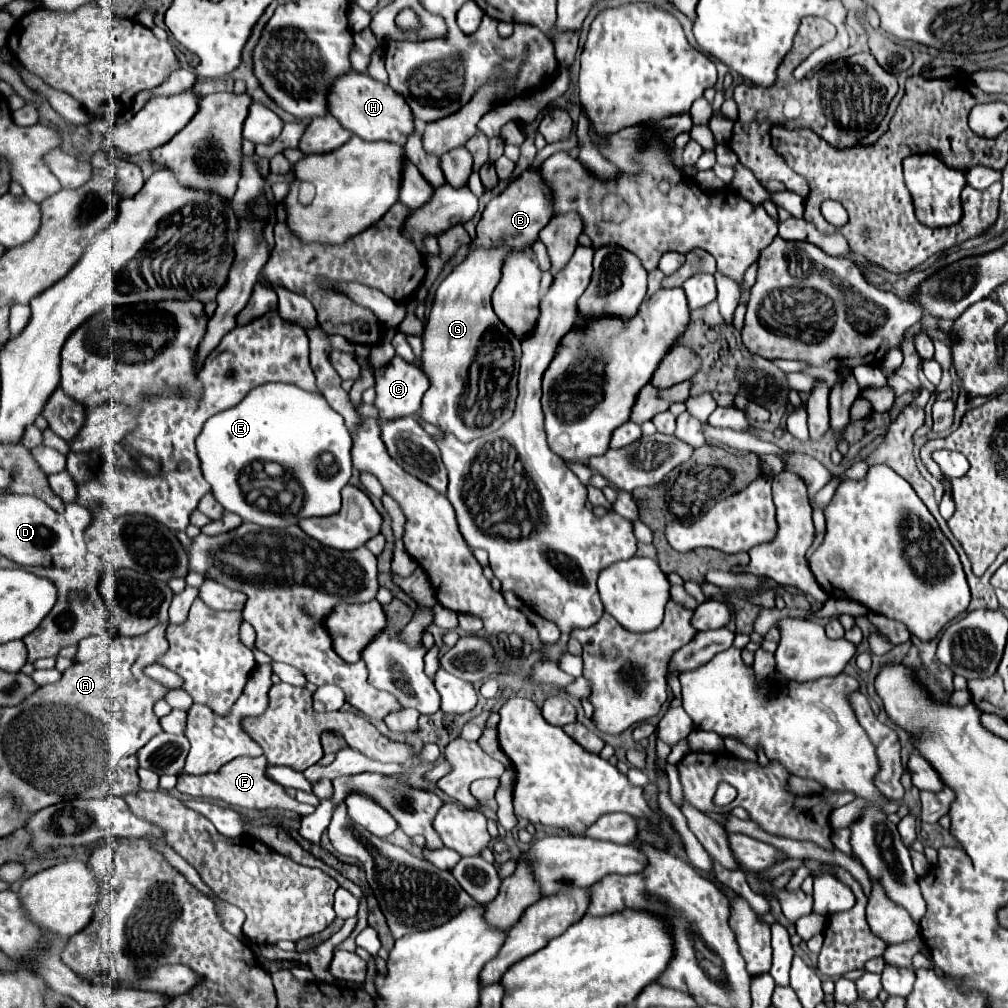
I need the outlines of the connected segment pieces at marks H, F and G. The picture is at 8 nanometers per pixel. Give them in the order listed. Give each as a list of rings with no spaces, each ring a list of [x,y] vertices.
[[[349,72],[337,78],[329,94],[329,112],[343,128],[365,140],[385,140],[403,146],[415,130],[415,116],[405,102],[405,96],[393,90],[389,84],[373,80],[369,74]]]
[[[257,756],[257,758],[237,758],[229,764],[225,764],[221,770],[213,772],[213,774],[201,774],[201,776],[191,776],[191,774],[183,774],[177,778],[177,790],[195,798],[215,798],[221,800],[229,806],[239,806],[245,810],[267,810],[267,808],[279,808],[279,810],[287,810],[296,812],[299,816],[311,814],[315,808],[297,802],[295,798],[291,798],[285,788],[273,780],[269,780],[265,776],[265,768],[267,768],[267,760],[265,756]]]
[[[471,248],[467,258],[439,284],[429,318],[425,320],[419,368],[427,374],[431,386],[423,396],[419,418],[433,426],[439,426],[439,418],[449,418],[449,434],[455,434],[461,442],[471,442],[491,434],[513,416],[521,340],[497,318],[491,308],[491,292],[501,278],[501,266],[509,252],[509,248]]]

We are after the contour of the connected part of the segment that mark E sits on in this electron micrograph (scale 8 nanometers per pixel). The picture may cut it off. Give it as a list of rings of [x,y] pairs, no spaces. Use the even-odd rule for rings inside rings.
[[[267,382],[253,388],[237,406],[209,418],[197,436],[201,470],[221,506],[239,514],[245,522],[269,528],[285,528],[297,524],[301,518],[337,514],[341,510],[341,490],[349,482],[353,470],[351,446],[353,440],[345,430],[343,416],[335,412],[321,394],[281,382]],[[267,462],[281,464],[283,474],[267,476]]]

